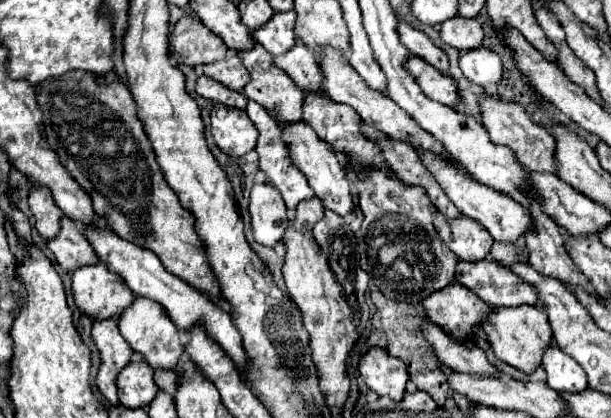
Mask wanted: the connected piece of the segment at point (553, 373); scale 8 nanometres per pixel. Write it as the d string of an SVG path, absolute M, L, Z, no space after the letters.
M558 346L546 352L544 370L548 374L548 386L556 392L582 392L588 388L586 372L582 370L582 366L568 354L564 354Z

